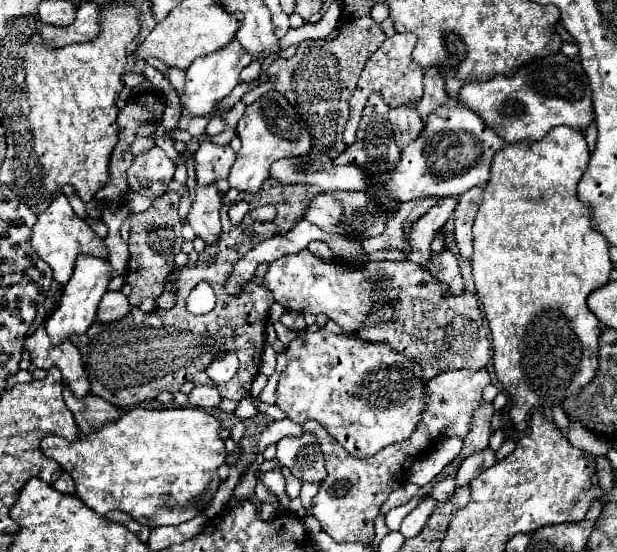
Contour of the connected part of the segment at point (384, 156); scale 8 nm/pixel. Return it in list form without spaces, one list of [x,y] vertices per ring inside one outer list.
[[[371,95],[369,103],[363,109],[359,129],[357,129],[357,139],[351,147],[347,147],[333,163],[359,163],[371,173],[383,173],[391,163],[399,157],[399,147],[395,145],[395,139],[391,135],[391,123],[387,121],[387,111],[389,105],[383,101],[381,95]]]

